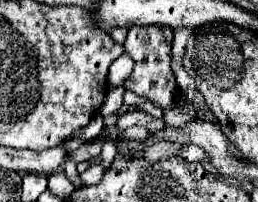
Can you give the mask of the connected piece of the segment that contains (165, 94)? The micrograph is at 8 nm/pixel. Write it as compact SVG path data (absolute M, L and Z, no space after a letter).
M149 25L143 27L130 27L124 41L124 51L132 57L134 69L124 83L126 89L134 91L136 95L142 95L156 103L158 107L168 107L172 99L176 97L176 77L170 69L170 47L172 47L172 35L174 31L164 25Z

